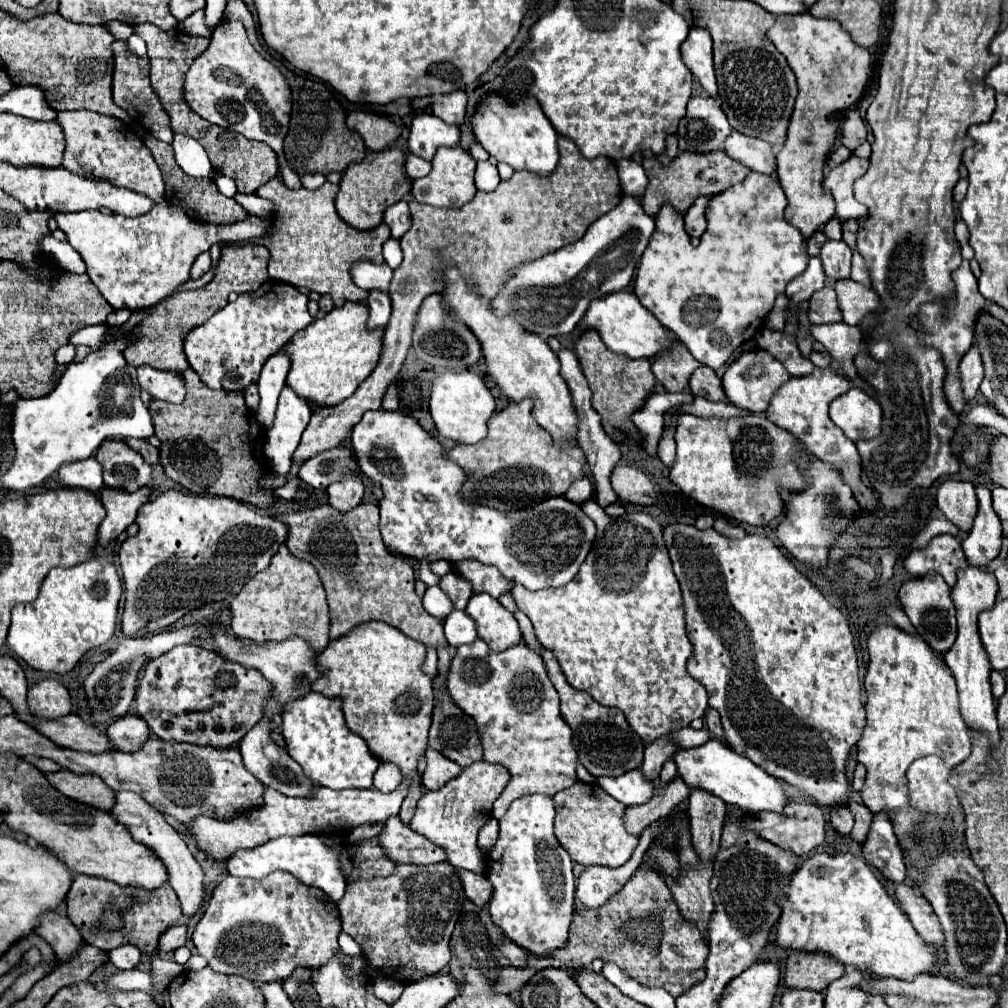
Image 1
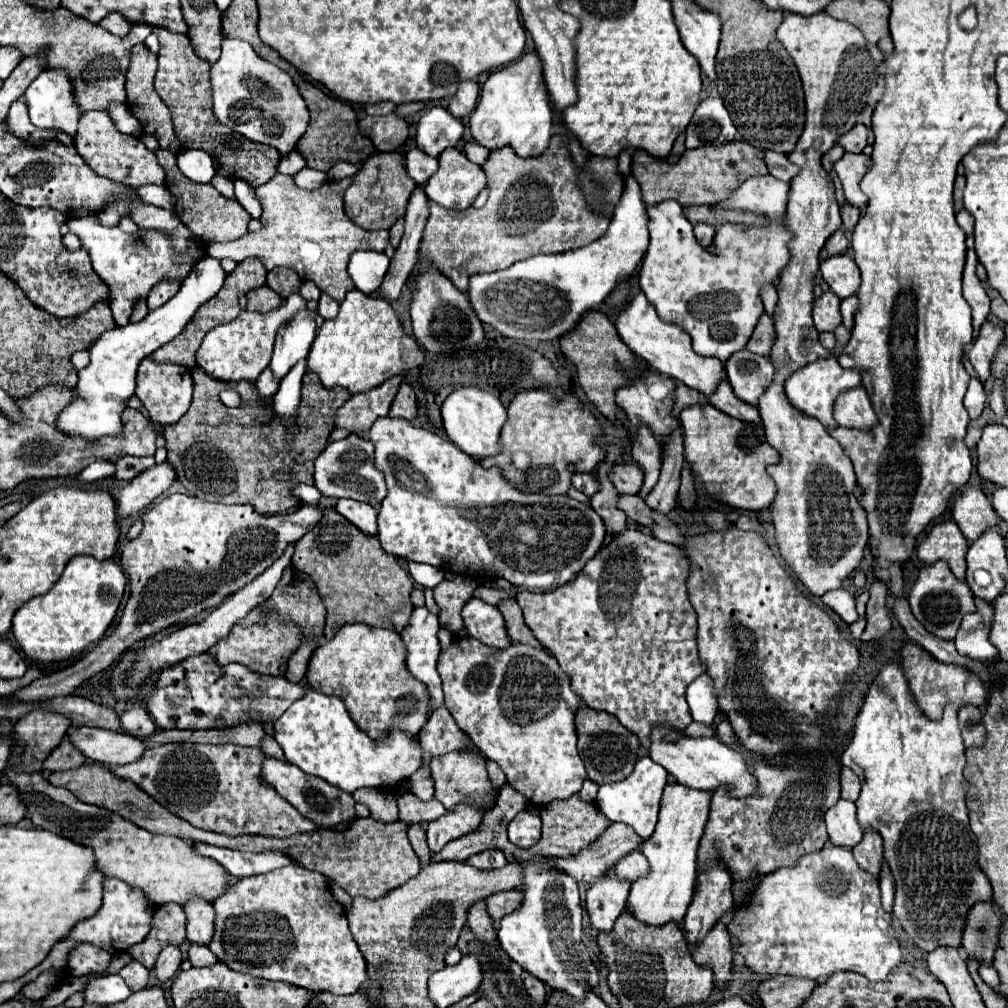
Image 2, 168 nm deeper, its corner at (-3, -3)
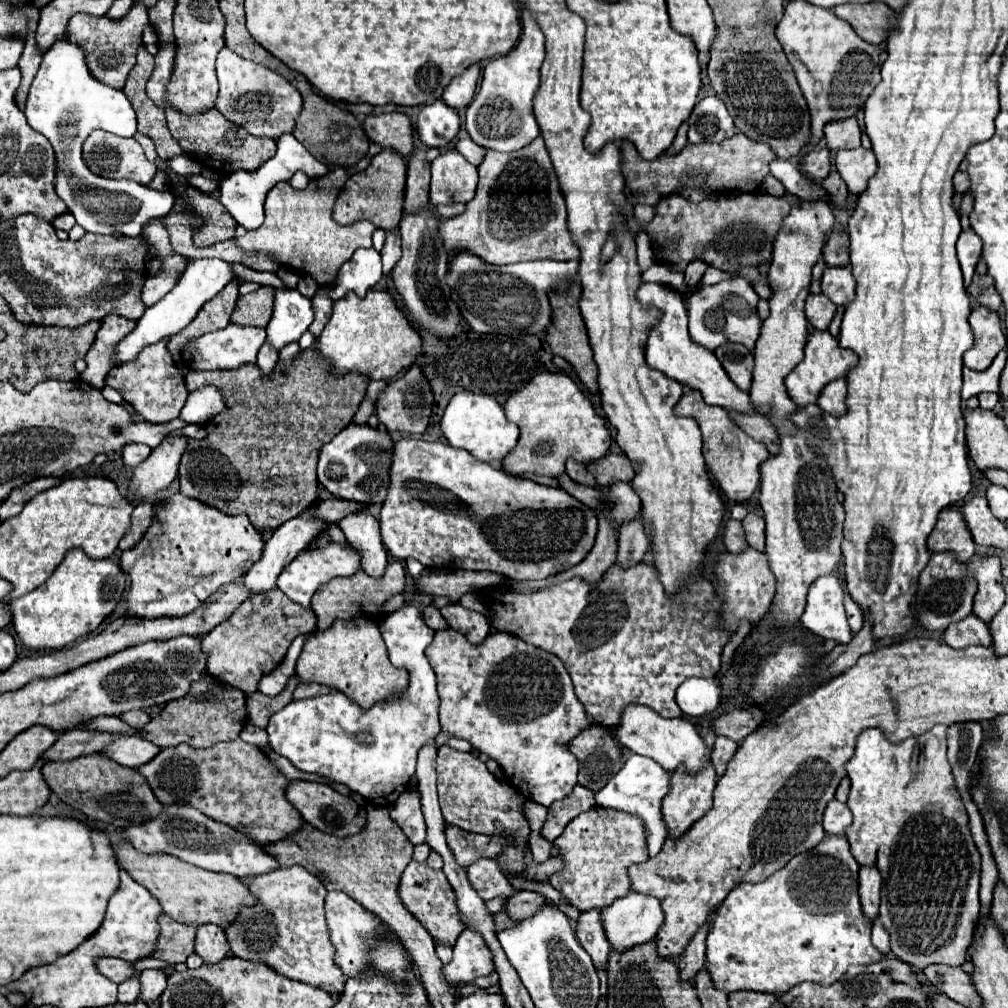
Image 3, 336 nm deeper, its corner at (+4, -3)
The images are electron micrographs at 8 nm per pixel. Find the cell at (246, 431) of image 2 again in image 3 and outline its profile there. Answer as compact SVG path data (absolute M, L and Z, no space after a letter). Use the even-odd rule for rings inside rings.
M312 348L302 350L300 356L286 368L286 374L280 372L280 364L276 366L276 370L270 376L262 376L256 364L238 368L236 372L198 372L198 370L188 370L186 372L186 388L188 388L188 392L194 392L194 390L204 388L204 386L216 386L222 392L222 396L224 396L226 408L220 414L216 414L212 420L206 422L206 432L208 432L206 438L202 438L202 440L188 438L188 446L186 446L184 454L182 454L182 462L180 462L180 470L178 470L180 492L184 496L196 498L196 500L200 500L200 502L204 502L204 504L208 504L212 508L218 508L218 510L222 510L226 514L240 514L240 512L244 512L244 514L248 514L248 518L254 524L254 528L260 530L260 532L266 530L266 528L270 528L270 530L278 528L280 524L284 524L286 520L302 514L308 506L312 506L316 502L316 498L318 498L318 494L316 494L316 490L318 490L318 480L316 480L318 452L320 452L320 448L326 442L330 442L342 428L346 428L350 424L354 412L358 410L360 402L364 400L364 386L366 384L368 384L368 380L364 380L364 376L328 376L328 364L324 364L324 360L320 360L320 356L316 356L316 350L312 350ZM266 480L270 480L274 484L272 490L264 488Z

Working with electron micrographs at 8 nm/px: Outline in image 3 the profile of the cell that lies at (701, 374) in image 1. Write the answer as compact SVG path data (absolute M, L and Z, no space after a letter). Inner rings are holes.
M728 410L728 414L736 422L736 426L740 426L754 440L762 442L770 454L778 452L778 434L762 414L746 414L746 412L736 412L736 410Z

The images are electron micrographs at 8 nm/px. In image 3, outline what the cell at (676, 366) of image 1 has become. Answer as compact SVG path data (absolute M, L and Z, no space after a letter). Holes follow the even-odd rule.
M640 514L620 526L620 534L618 534L618 562L620 564L624 566L638 564L644 558L648 548L650 548L650 540L646 536L644 520Z

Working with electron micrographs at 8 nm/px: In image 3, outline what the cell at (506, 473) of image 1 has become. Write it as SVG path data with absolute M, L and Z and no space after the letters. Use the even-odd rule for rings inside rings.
M538 374L522 390L514 392L504 412L508 422L520 428L516 448L502 460L504 472L512 476L538 474L538 476L560 476L568 458L588 464L606 456L610 448L610 432L604 418L600 418L586 394L566 374Z

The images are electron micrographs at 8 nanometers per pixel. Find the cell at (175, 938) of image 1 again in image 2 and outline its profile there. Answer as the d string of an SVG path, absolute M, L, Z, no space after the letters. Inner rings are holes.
M165 946L165 948L161 950L155 966L153 966L153 972L157 974L157 978L159 978L161 982L167 982L167 980L171 980L171 978L175 976L175 972L179 970L181 958L183 958L183 954L181 954L181 950L179 950L177 946Z

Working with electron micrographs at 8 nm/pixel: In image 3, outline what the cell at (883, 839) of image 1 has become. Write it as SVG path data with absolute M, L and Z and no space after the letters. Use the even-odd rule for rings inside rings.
M876 918L876 922L872 924L872 944L882 952L886 954L890 950L890 934L886 928L882 928L884 924L880 922L880 918Z

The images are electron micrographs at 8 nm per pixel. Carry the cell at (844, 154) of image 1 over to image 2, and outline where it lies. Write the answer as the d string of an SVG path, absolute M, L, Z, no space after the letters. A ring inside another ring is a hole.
M835 144L825 156L823 156L823 168L827 170L827 172L831 172L831 168L833 168L833 164L839 160L839 156L843 156L843 148L839 146L839 144Z

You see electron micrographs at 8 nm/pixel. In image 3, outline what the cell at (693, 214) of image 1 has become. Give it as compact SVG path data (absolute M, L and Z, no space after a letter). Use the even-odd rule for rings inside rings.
M694 258L694 260L686 266L686 270L684 270L686 284L688 284L688 286L696 286L696 284L700 282L702 274L706 272L706 268L708 268L708 264L706 264L702 258Z

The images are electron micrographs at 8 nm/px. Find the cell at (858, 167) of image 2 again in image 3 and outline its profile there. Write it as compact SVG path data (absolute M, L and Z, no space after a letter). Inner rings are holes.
M864 148L838 150L836 170L852 194L862 194L868 180L876 172L876 158L872 150L864 150Z

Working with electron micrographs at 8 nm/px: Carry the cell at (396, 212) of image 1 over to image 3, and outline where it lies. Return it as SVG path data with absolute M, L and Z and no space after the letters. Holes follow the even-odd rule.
M398 230L386 232L386 244L380 254L382 254L382 264L384 264L384 274L388 274L392 266L396 264L396 260L400 260L400 232Z

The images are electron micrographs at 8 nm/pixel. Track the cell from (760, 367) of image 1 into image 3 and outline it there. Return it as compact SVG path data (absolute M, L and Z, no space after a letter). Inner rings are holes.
M724 344L714 350L722 368L730 376L730 380L744 392L752 386L752 370L754 370L754 354L742 344Z

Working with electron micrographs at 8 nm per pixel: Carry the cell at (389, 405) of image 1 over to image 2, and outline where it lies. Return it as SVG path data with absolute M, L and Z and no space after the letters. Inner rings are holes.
M401 384L391 408L389 408L389 416L391 418L407 418L407 420L415 420L419 414L417 410L417 396L415 390L409 384Z

